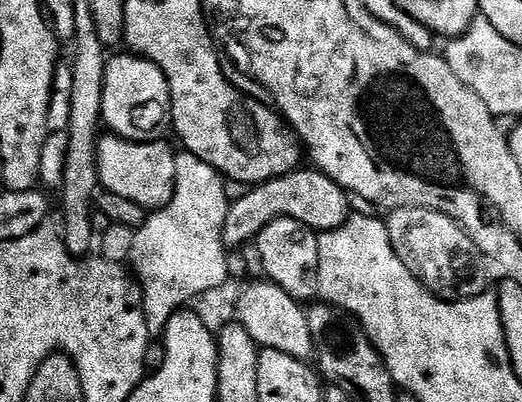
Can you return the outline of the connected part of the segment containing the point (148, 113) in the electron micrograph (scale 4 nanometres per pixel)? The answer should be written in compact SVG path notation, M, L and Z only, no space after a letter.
M136 53L117 55L105 64L103 81L103 105L101 118L112 134L130 139L136 143L148 143L162 138L161 135L171 123L173 102L169 82L165 74L150 59L143 59Z

